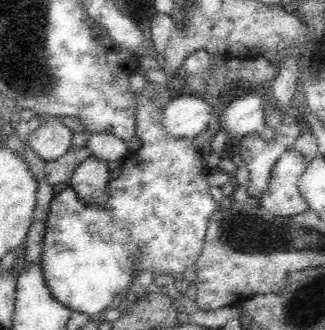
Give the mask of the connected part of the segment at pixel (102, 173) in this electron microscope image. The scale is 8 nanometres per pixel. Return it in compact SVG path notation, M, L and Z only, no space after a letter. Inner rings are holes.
M89 156L75 168L69 184L85 203L90 205L102 203L108 197L109 172L109 165L105 160Z

